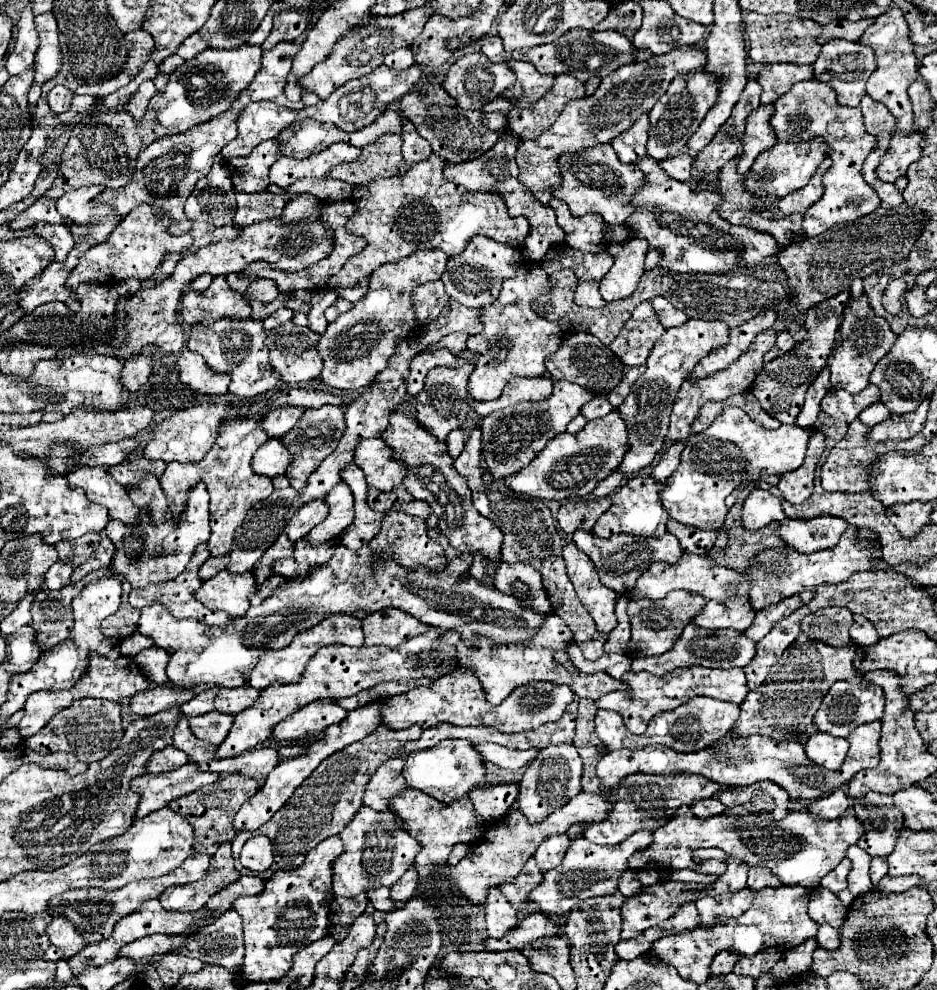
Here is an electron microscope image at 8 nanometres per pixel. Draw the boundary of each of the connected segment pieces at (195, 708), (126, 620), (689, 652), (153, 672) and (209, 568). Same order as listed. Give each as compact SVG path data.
M208 688L204 692L200 692L194 700L186 702L180 706L180 712L184 716L200 716L200 714L208 714L214 710L214 698L218 694L218 688Z
M122 580L122 586L124 586L124 592L122 592L122 604L120 604L118 612L108 616L102 622L102 634L120 638L120 640L130 636L138 628L138 618L140 618L140 610L128 604L128 594L132 590L130 584L126 584L126 580Z
M686 624L682 636L676 640L674 648L662 656L646 656L646 658L632 658L630 660L630 670L634 672L650 672L654 676L662 676L666 672L672 672L674 668L684 668L684 666L706 666L706 668L744 668L756 654L756 644L746 638L738 630L716 630L716 632L706 632L698 628L696 624Z
M152 646L152 648L148 648L148 650L142 650L142 652L134 658L134 662L136 662L138 668L142 670L142 674L144 674L148 680L152 680L154 684L160 684L160 686L170 682L168 676L166 676L166 664L168 664L168 660L170 660L168 652L162 650L162 648L156 648L156 646Z
M210 556L204 564L202 564L202 568L200 568L200 578L202 580L210 580L212 576L216 576L218 572L222 572L226 566L228 566L228 560L230 560L230 556Z

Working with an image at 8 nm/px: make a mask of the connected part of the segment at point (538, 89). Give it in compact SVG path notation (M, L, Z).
M508 60L506 64L516 74L516 82L510 88L506 88L502 96L510 96L510 100L514 100L514 106L526 108L538 102L550 90L554 78L536 72L536 68L530 62Z

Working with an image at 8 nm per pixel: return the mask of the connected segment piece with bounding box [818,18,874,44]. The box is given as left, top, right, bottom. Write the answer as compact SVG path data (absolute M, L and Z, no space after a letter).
M834 20L822 28L822 34L818 36L818 44L826 44L834 38L844 38L850 42L858 42L858 38L866 32L866 28L874 20L858 20L858 22L846 22L846 20Z

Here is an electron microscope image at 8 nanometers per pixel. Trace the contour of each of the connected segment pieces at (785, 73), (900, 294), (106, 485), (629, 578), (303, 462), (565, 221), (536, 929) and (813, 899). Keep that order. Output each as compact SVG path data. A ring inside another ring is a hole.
M772 64L768 68L764 68L758 74L758 82L762 84L762 104L772 104L778 96L786 94L796 82L802 80L810 80L814 78L814 68L806 66L806 68L798 68L798 66L790 66L790 64Z
M896 278L896 280L892 280L892 282L888 284L882 302L884 302L884 308L886 308L890 314L898 314L898 312L902 310L904 298L906 298L906 290L908 290L908 286L906 286L906 282L900 280L900 278Z
M82 466L72 470L66 480L70 488L82 488L88 500L104 504L110 518L122 520L122 524L134 524L134 520L138 520L138 508L130 504L126 490L120 488L120 484L108 474L106 468Z
M578 530L578 532L574 532L574 542L594 562L600 582L618 594L628 594L634 588L640 574L646 572L652 562L662 560L662 562L674 564L682 556L680 542L670 532L666 532L660 538L642 538L642 536L630 536L630 534L614 534L610 538L598 538L592 532Z
M322 406L316 410L306 410L302 414L302 420L298 420L298 424L294 424L294 428L290 428L290 432L286 432L280 438L292 454L292 464L290 464L290 468L286 468L286 478L290 480L290 486L296 492L302 492L302 488L308 482L308 476L322 464L322 460L330 452L334 452L338 440L342 438L344 428L346 428L344 408L342 406Z
M550 200L550 206L556 210L558 226L566 232L566 242L574 250L580 252L602 252L606 250L604 230L606 222L598 214L586 214L586 216L570 216L570 210L566 208L564 200Z
M528 914L520 926L512 928L504 938L500 940L488 940L486 948L492 952L502 952L502 950L522 950L526 944L544 938L544 936L554 936L558 934L560 926L548 920L544 914Z
M818 888L810 894L810 906L808 906L808 916L816 924L830 924L836 928L836 922L846 920L848 908L842 906L842 902L836 898L834 892L828 892L826 888Z

